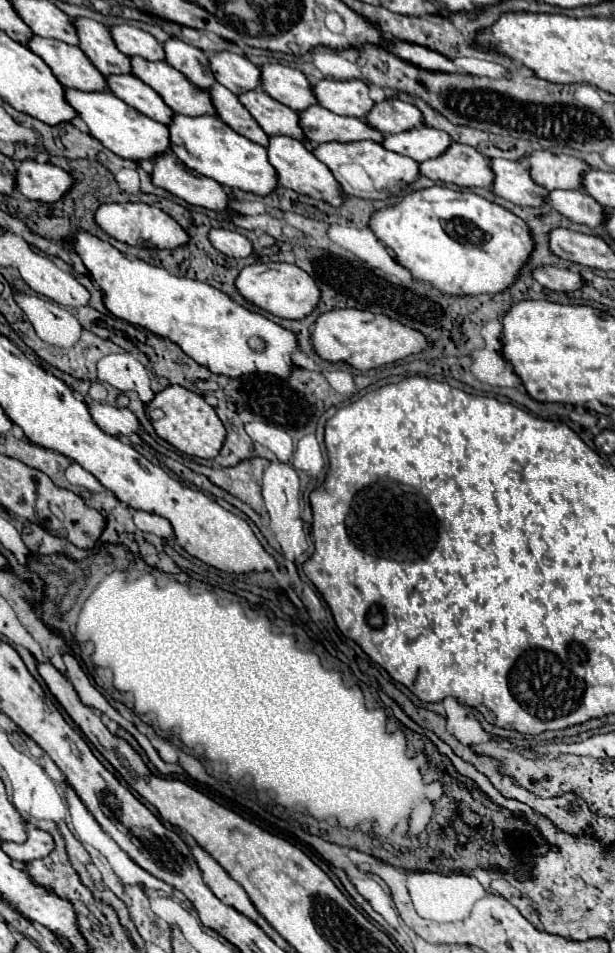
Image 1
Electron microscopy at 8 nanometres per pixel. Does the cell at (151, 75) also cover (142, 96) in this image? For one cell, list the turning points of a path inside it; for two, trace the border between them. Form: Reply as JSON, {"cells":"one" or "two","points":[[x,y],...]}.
{"cells":"two","points":[[131,74],[134,74],[138,79],[146,83],[147,86],[150,86],[151,90],[156,91],[159,98],[162,98],[168,107]]}

